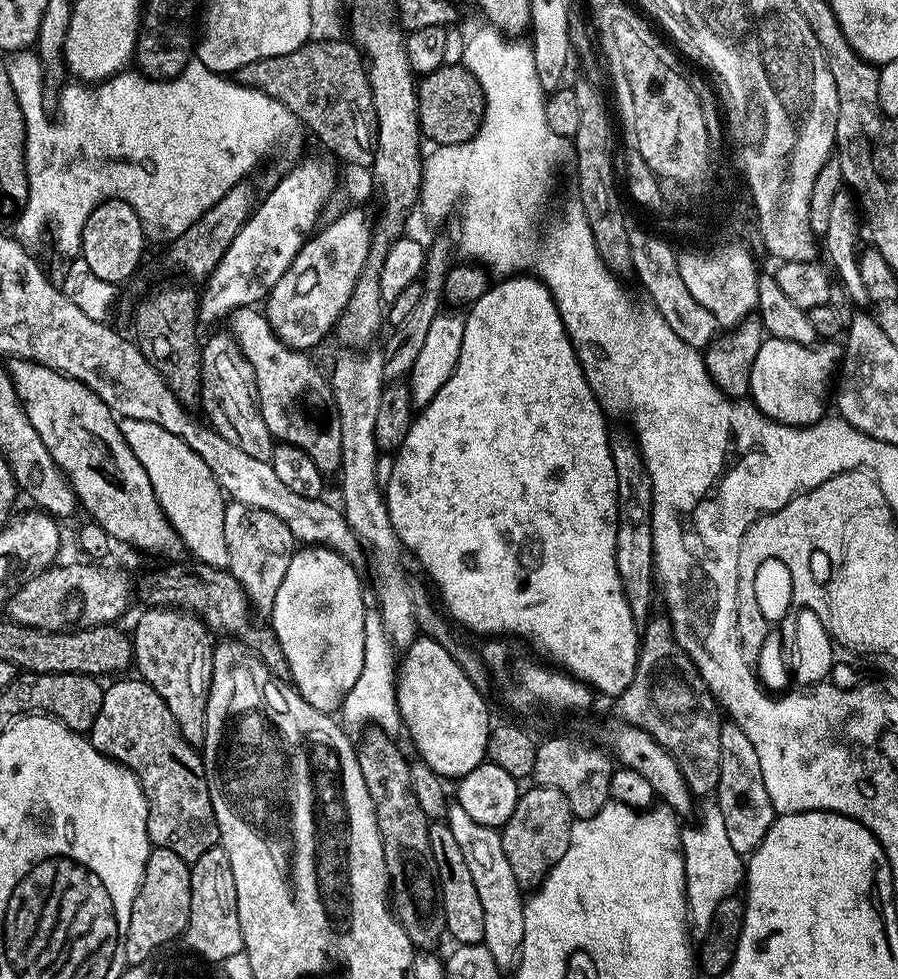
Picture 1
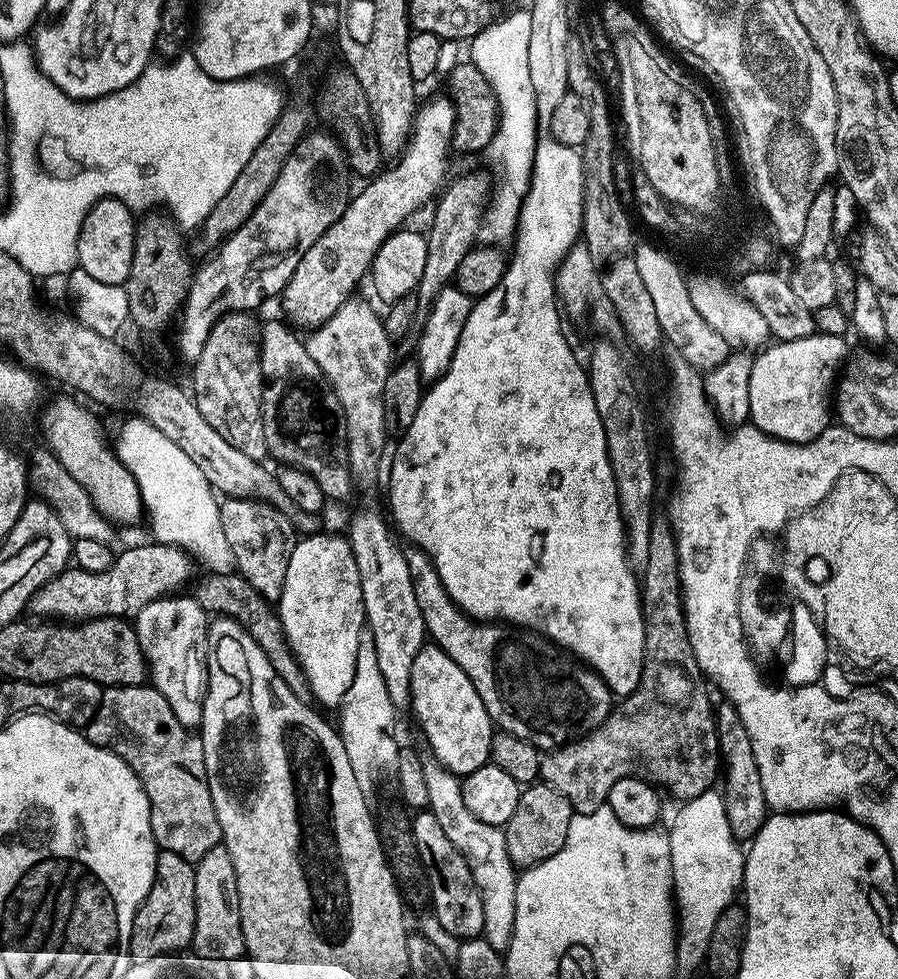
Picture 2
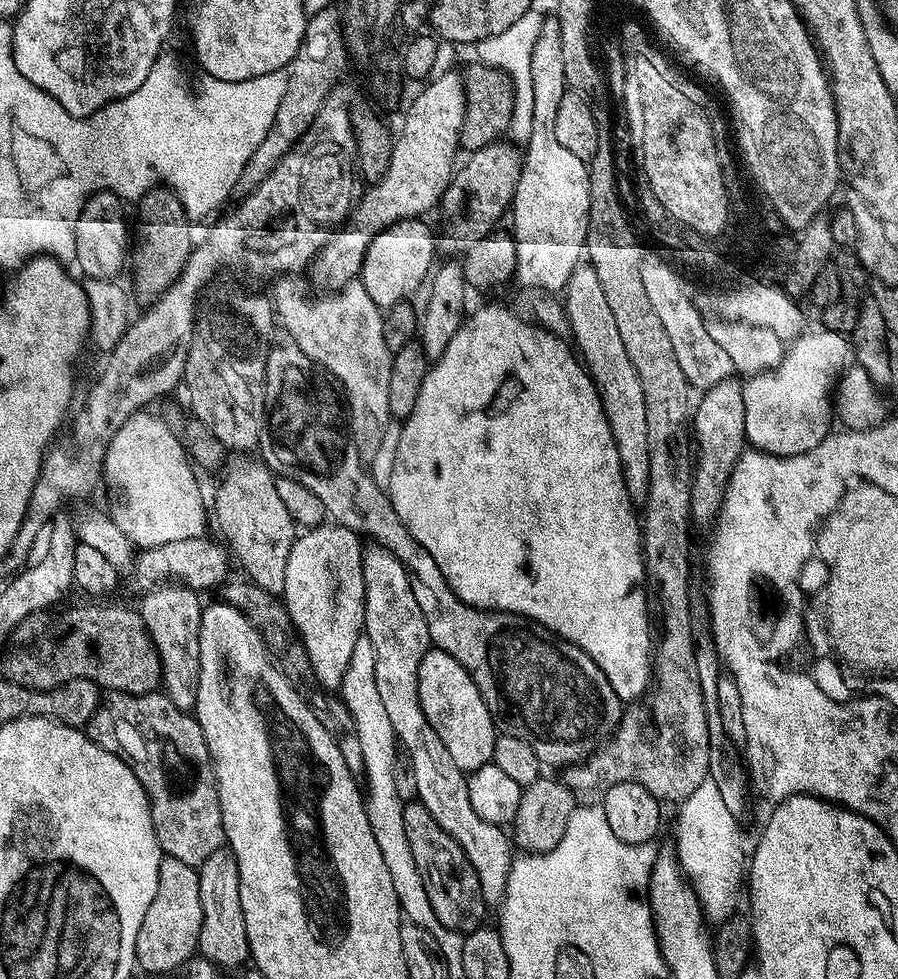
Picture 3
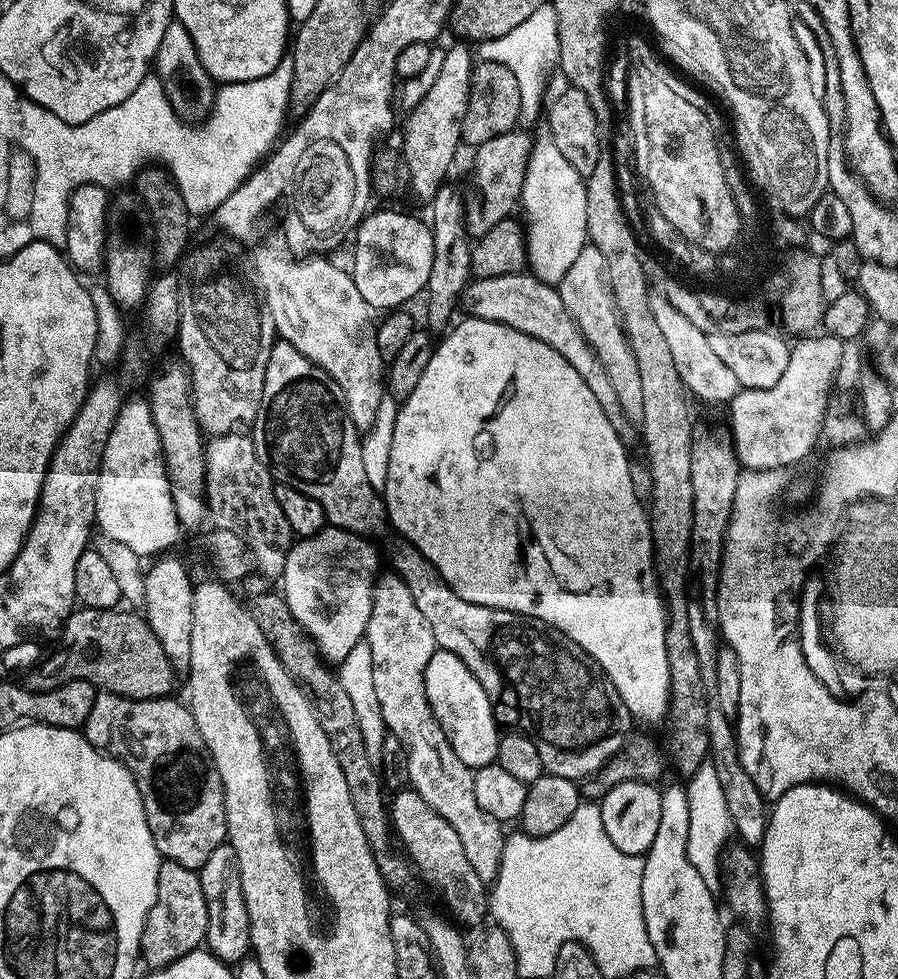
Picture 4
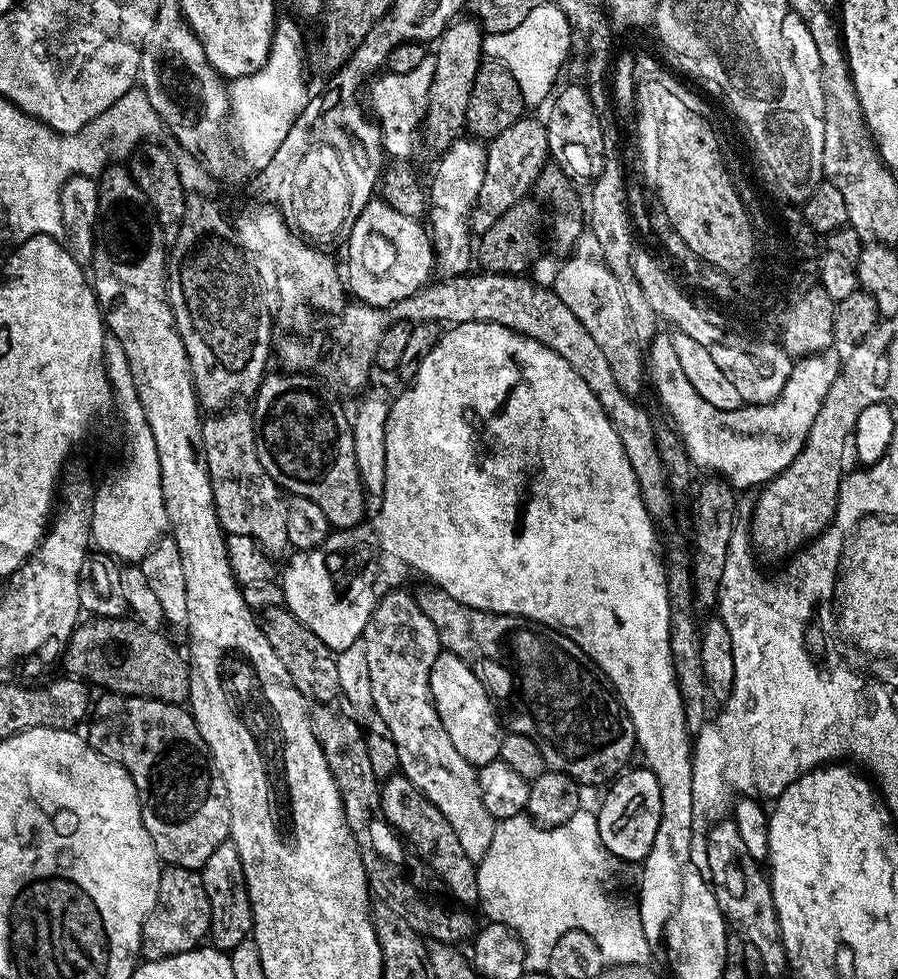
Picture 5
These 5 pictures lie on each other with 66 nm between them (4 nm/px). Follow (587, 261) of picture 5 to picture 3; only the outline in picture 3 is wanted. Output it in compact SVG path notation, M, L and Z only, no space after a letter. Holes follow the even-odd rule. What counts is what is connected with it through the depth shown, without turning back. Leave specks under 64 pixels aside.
M581 262L570 274L566 286L562 289L562 303L564 313L568 315L568 330L571 339L576 339L576 344L574 343L575 351L578 353L584 367L588 369L588 375L592 377L592 380L596 384L597 392L600 393L600 405L604 408L604 413L606 414L608 425L614 438L614 446L618 450L618 462L622 466L622 478L624 479L628 496L631 498L633 505L643 505L645 498L648 497L648 475L650 474L650 438L646 434L646 394L642 394L642 378L638 378L638 370L634 370L634 362L630 362L630 358L626 354L626 345L623 344L622 337L618 335L618 325L614 322L614 313L610 311L610 305L606 303L606 293L602 290L602 282L598 282L598 274L592 269L591 264Z

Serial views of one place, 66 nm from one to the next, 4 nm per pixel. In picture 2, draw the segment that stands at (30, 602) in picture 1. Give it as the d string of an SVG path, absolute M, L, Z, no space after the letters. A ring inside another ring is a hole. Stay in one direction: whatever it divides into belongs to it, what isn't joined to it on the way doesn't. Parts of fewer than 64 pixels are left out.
M147 542L137 548L128 548L124 553L115 557L112 569L108 572L87 572L75 566L69 566L55 576L44 588L38 589L33 596L30 612L36 618L51 618L56 622L79 622L93 620L103 616L119 616L121 618L134 618L142 606L150 606L150 602L160 600L163 596L175 593L188 579L191 581L193 557L184 549L173 544L157 544Z

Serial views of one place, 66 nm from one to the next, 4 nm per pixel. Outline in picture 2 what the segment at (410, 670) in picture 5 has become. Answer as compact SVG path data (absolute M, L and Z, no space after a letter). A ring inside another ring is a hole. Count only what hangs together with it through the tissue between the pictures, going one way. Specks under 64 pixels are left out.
M360 508L348 524L346 539L352 547L354 561L358 566L362 602L365 604L366 630L374 638L378 670L382 670L382 682L386 682L386 694L390 694L393 707L403 710L412 703L410 670L414 666L418 650L425 647L426 633L422 610L418 610L418 602L414 599L414 582L404 557L405 549L396 545L397 537L386 516L385 520L376 508ZM435 758L425 759L423 765L428 795L427 811L432 812L434 818L438 818L446 838L450 838L450 842L454 842L454 846L458 846L458 850L466 858L470 874L474 874L474 882L478 886L478 894L482 894L482 938L490 942L496 952L503 954L508 951L508 943L514 930L514 894L518 875L518 869L506 850L503 827L482 822L474 818L470 810L466 810L466 798L462 798L461 777L443 768Z

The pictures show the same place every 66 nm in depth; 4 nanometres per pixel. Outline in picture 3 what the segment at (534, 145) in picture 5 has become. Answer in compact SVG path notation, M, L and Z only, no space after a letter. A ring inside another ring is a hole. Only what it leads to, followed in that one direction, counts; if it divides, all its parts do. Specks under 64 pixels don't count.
M484 142L464 165L461 163L453 171L452 181L446 186L443 198L438 201L441 228L441 232L438 232L438 248L441 253L445 252L445 257L459 257L467 248L474 246L478 238L490 235L503 216L505 219L520 181L522 152L515 143L504 143Z

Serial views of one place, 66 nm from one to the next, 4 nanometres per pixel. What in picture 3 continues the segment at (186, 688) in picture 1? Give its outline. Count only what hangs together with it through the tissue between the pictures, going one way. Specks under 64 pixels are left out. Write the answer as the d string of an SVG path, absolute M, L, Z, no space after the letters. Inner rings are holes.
M161 586L143 593L138 611L160 655L162 691L186 713L196 707L196 683L200 673L200 623L204 608L193 588Z

